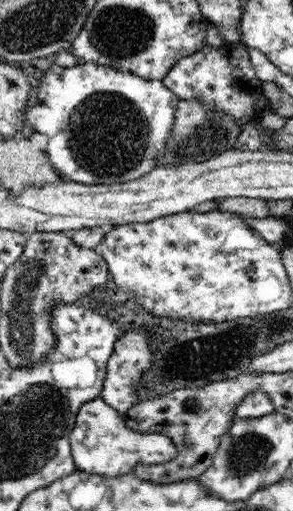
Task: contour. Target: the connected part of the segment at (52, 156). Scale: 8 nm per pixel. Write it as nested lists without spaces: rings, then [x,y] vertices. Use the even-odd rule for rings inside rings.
[[[92,62],[74,68],[52,64],[43,71],[37,88],[37,103],[24,115],[37,133],[47,137],[47,156],[63,178],[86,185],[112,185],[142,178],[157,167],[160,159],[164,159],[168,139],[175,129],[179,101],[179,96],[160,80],[142,79],[133,73]]]

